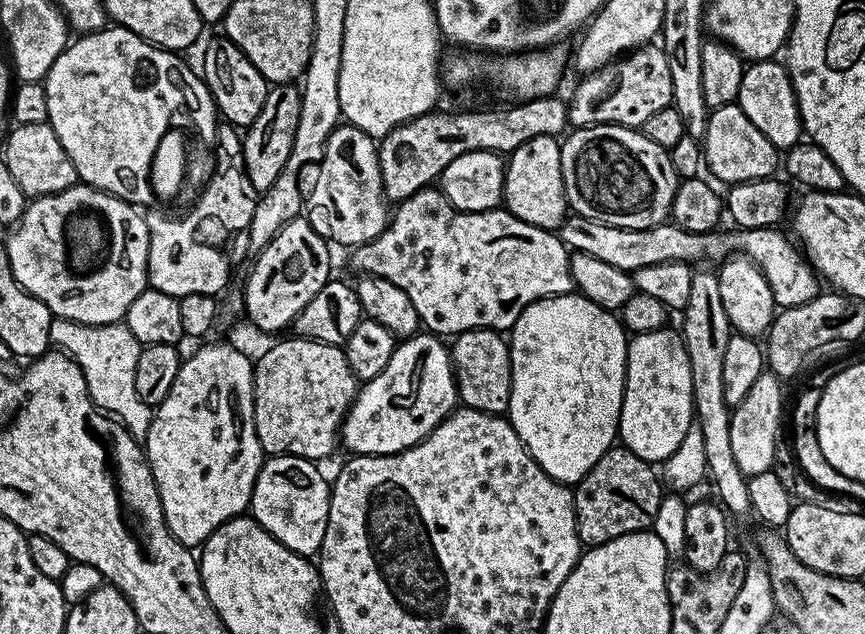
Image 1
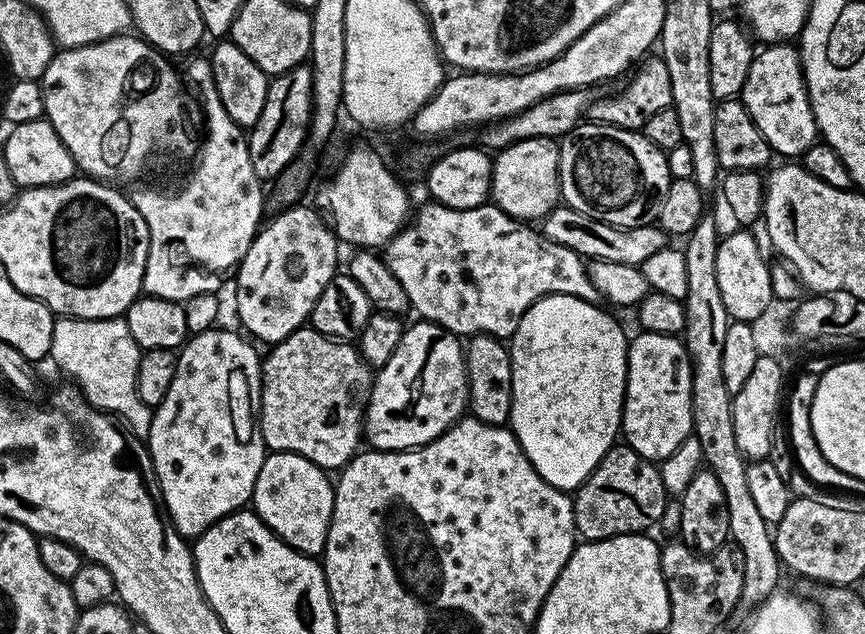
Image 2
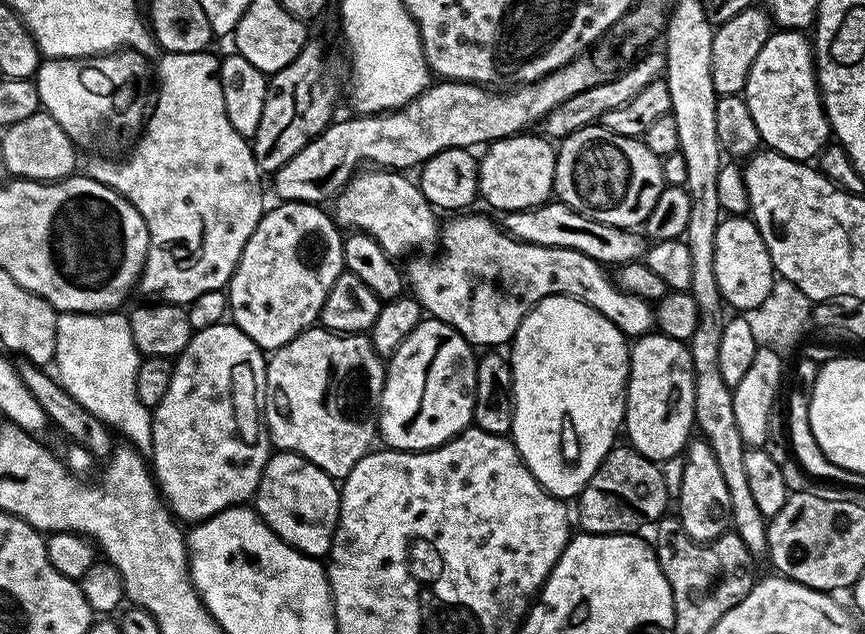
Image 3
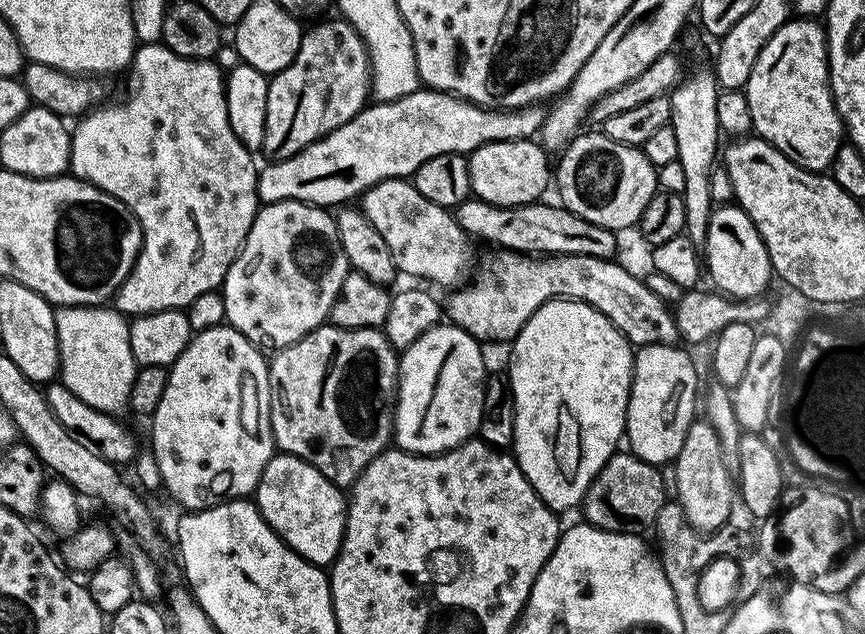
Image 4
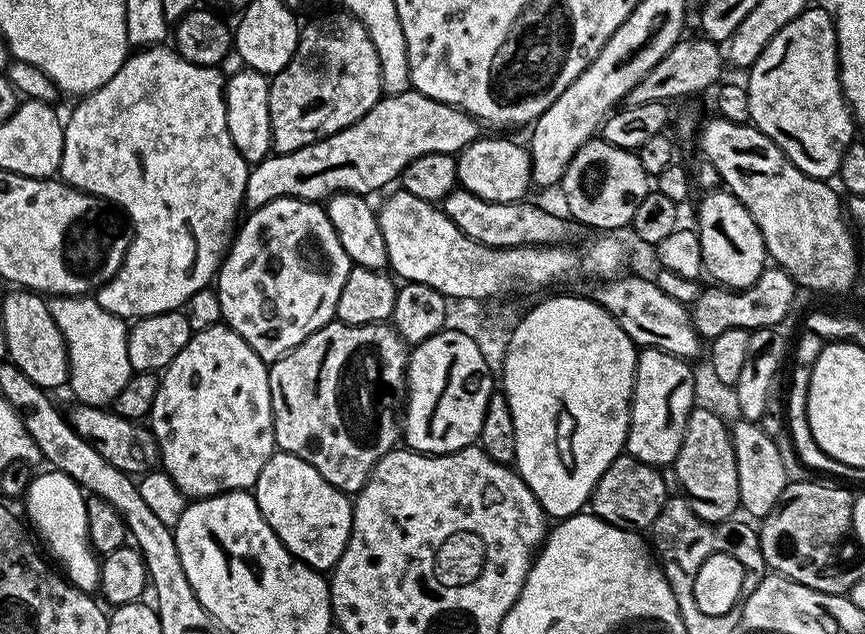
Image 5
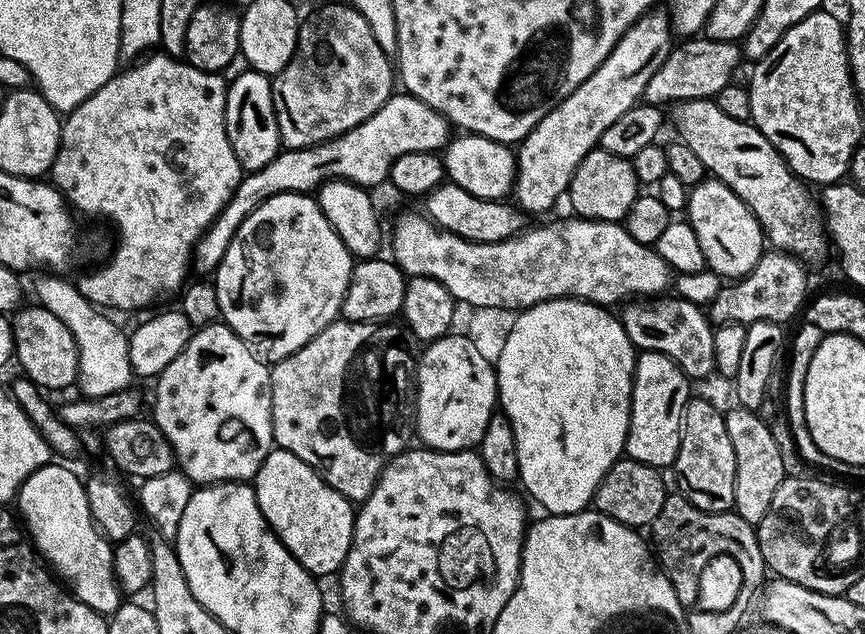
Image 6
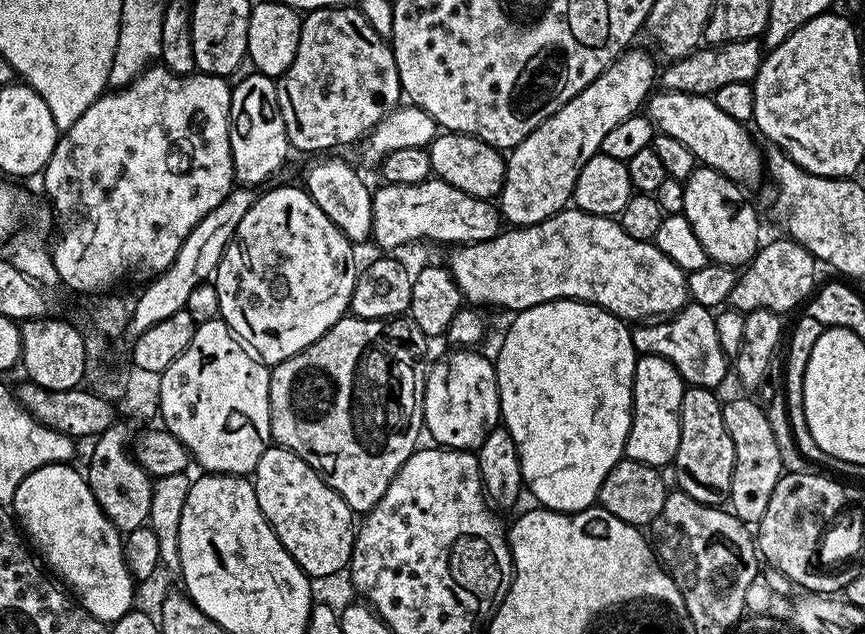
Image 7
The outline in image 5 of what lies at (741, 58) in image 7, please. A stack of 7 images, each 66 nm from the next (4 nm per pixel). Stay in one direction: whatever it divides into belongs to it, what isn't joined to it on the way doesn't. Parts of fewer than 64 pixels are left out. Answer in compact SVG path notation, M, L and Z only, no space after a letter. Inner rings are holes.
M680 39L670 50L670 54L666 54L666 58L662 58L662 62L658 62L658 66L654 66L654 70L650 70L650 74L646 74L646 78L642 78L642 82L638 82L638 86L634 86L630 94L626 94L624 104L627 106L646 106L646 102L668 104L673 102L672 100L682 99L683 96L696 96L707 88L715 89L721 83L720 75L723 74L724 68L726 69L726 56L717 41L699 39Z

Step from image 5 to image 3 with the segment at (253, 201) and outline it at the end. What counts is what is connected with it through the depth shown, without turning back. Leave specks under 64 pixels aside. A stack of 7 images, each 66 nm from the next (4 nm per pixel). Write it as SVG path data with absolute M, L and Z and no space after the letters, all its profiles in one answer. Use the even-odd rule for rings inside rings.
M581 54L571 60L564 68L546 74L533 84L521 84L511 90L493 90L483 84L467 84L461 80L440 80L432 82L424 92L419 93L408 104L388 112L376 115L353 115L353 120L340 120L328 125L319 136L316 136L290 162L286 162L271 177L270 188L280 195L281 201L298 200L305 204L320 204L339 196L348 181L356 175L361 166L379 166L384 170L409 170L429 160L434 154L451 148L475 149L475 144L487 146L507 136L519 136L531 124L539 125L550 110L557 108L574 94L600 83L602 73L596 69L594 61L588 54Z

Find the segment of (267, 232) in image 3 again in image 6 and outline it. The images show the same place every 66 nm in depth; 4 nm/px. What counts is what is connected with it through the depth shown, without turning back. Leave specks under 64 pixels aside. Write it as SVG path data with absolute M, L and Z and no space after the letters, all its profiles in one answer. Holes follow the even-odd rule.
M302 192L278 194L262 202L262 206L251 212L242 226L238 226L222 262L216 268L214 283L223 323L248 343L259 360L269 366L274 365L306 346L306 342L340 316L353 263L352 253L346 250L342 238L338 238L311 195Z

